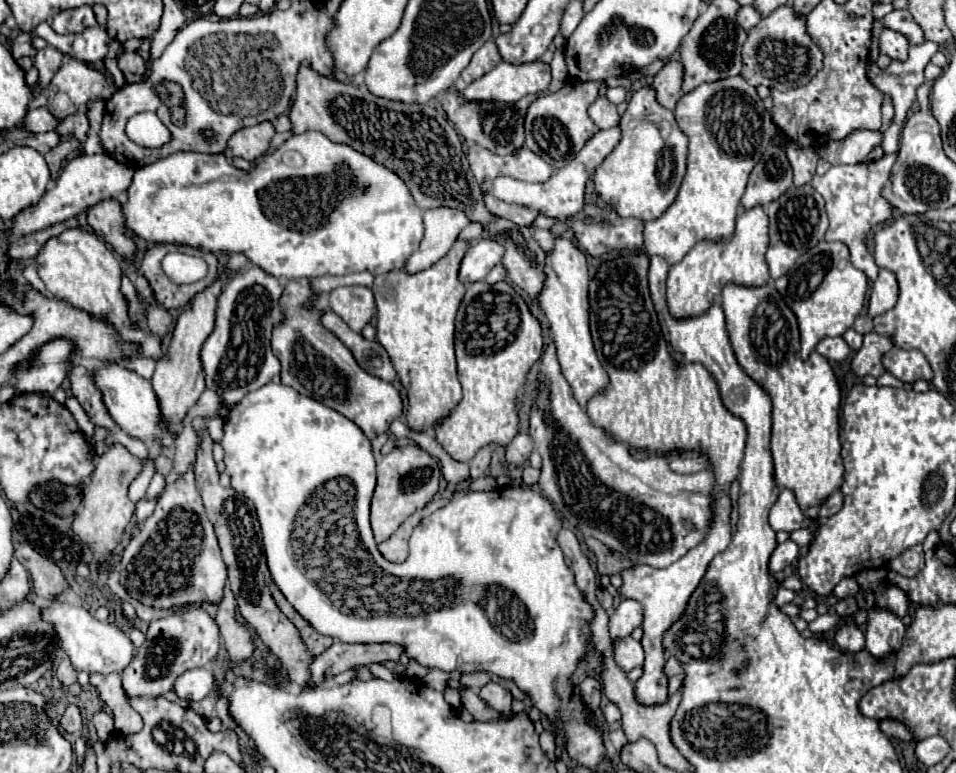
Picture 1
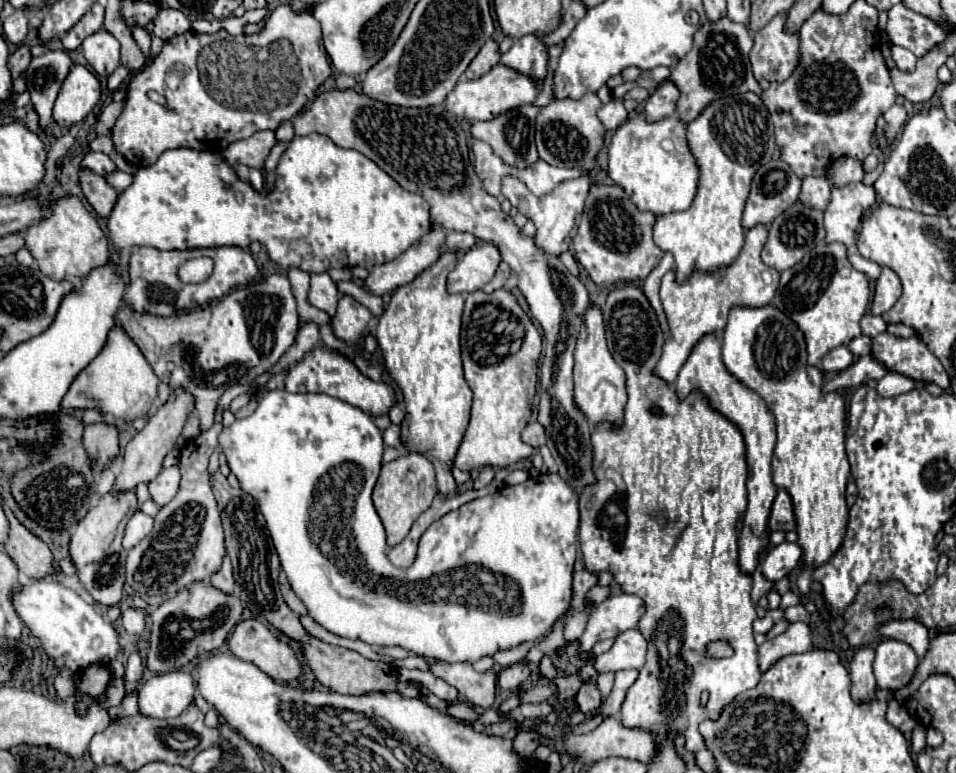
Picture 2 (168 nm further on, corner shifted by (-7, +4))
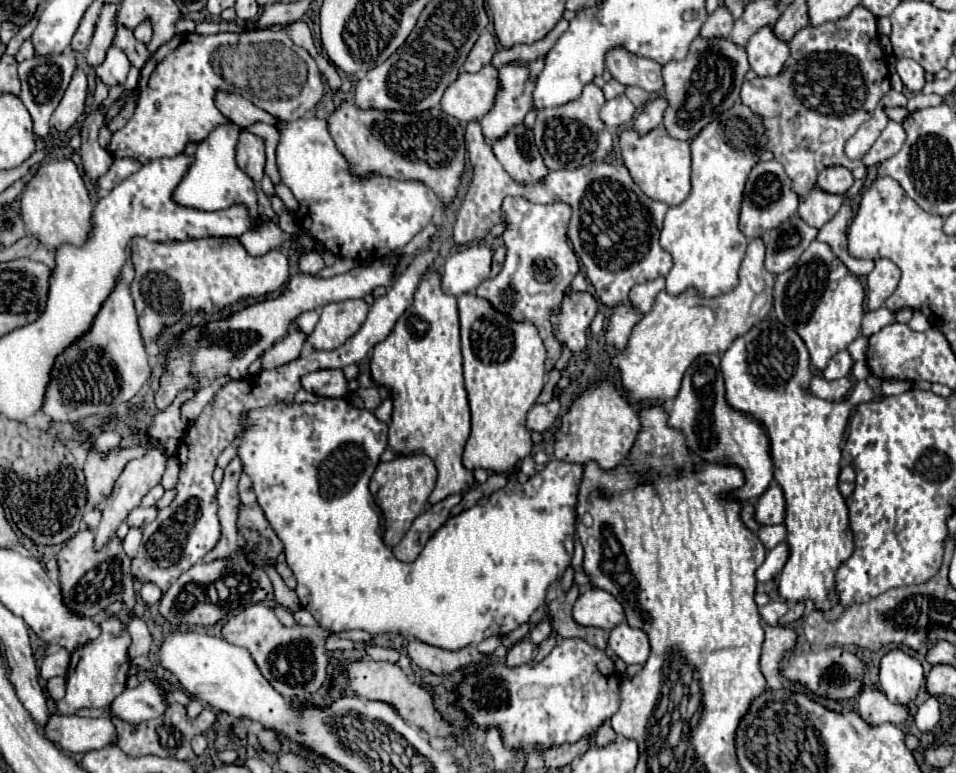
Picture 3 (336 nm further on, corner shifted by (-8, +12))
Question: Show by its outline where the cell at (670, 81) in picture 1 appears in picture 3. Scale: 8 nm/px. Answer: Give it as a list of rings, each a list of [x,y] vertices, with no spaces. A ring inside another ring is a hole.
[[[662,96],[654,98],[652,102],[648,102],[648,104],[644,106],[644,110],[640,110],[640,114],[636,116],[636,120],[634,120],[634,130],[636,130],[638,134],[648,134],[650,130],[658,128],[658,126],[662,124],[662,116],[664,116],[666,106],[668,106],[668,102],[666,102],[666,98],[662,98]]]

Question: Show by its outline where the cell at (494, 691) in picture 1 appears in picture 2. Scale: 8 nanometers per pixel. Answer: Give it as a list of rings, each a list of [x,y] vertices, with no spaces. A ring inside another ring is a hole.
[[[513,666],[505,668],[497,676],[497,686],[507,692],[517,692],[529,678],[529,668],[527,666]]]

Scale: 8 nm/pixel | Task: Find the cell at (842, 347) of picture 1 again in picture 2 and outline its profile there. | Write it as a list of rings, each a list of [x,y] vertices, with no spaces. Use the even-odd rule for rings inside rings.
[[[837,346],[835,350],[831,350],[823,356],[821,368],[825,372],[839,372],[839,370],[845,370],[851,362],[853,362],[853,354],[849,352],[849,348],[847,346]]]

